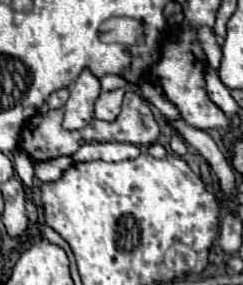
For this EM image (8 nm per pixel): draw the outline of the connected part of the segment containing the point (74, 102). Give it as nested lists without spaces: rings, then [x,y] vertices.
[[[83,70],[68,90],[69,100],[64,106],[62,125],[65,130],[85,128],[93,120],[93,104],[101,92],[99,80],[89,70]]]

